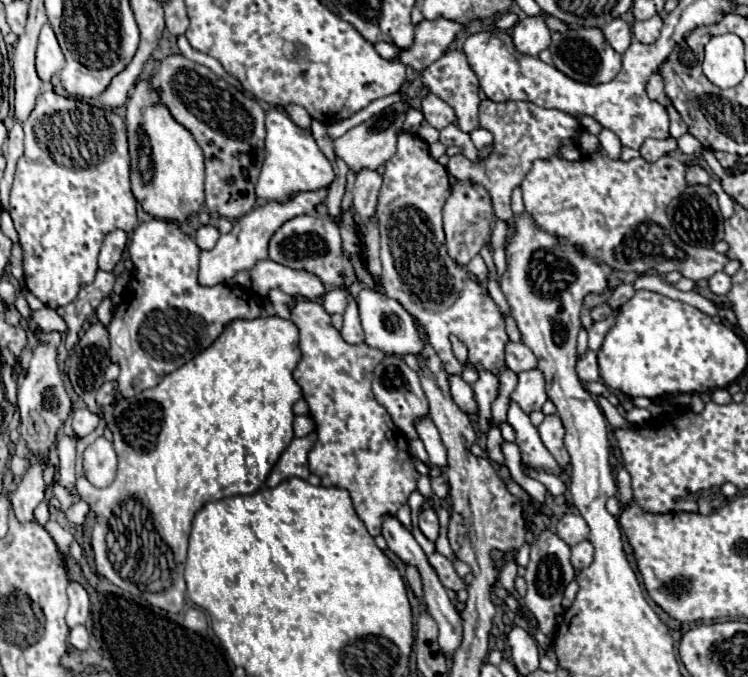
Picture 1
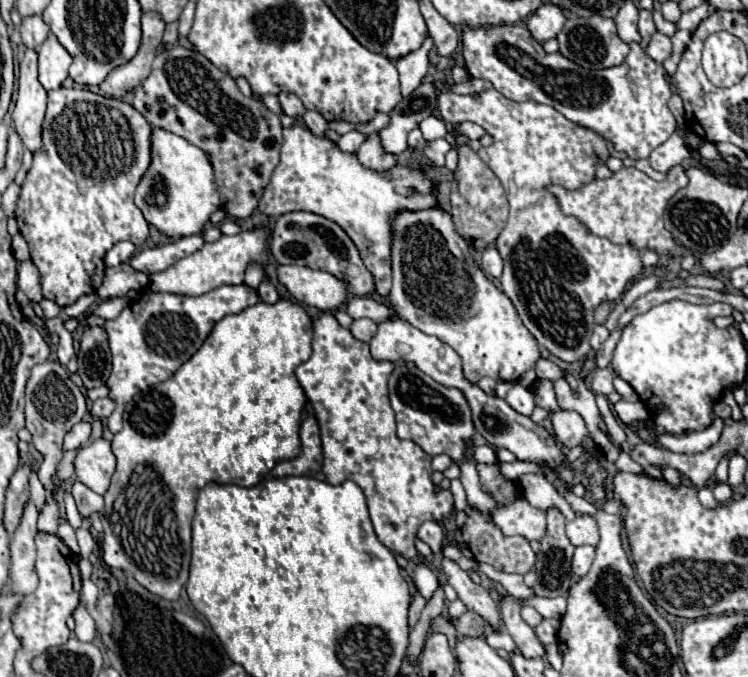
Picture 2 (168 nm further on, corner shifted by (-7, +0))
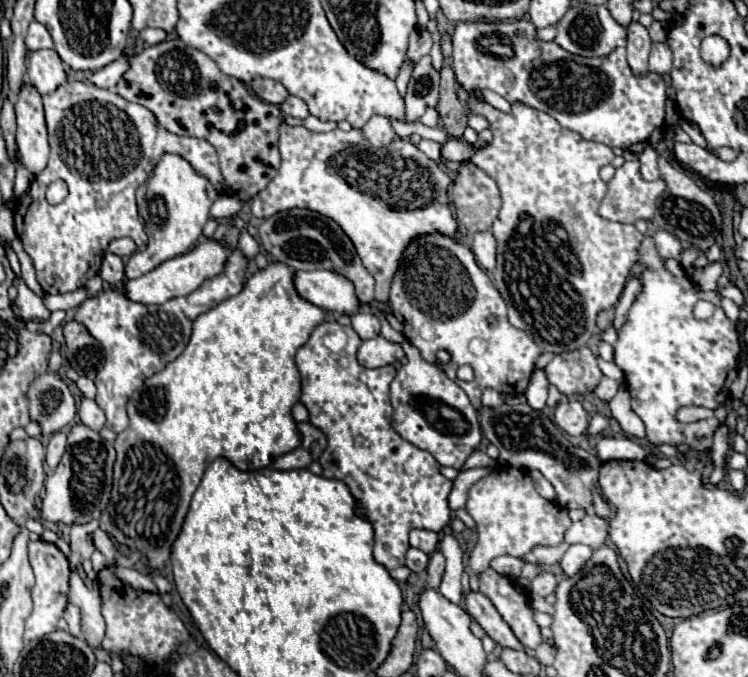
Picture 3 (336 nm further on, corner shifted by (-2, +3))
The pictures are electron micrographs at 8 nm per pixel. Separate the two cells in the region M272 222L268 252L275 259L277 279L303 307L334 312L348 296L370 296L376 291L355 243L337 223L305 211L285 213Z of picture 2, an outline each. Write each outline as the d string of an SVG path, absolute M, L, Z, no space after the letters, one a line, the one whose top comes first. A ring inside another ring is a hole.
M305 211L285 213L273 219L272 222L268 252L270 252L270 255L275 259L275 264L299 265L331 273L331 275L334 275L334 277L337 277L337 279L346 284L348 296L370 296L376 291L373 275L371 275L367 267L365 267L355 243L353 243L349 235L347 235L337 223L321 215Z
M277 265L277 279L303 307L334 312L348 299L343 281L318 269L299 265Z

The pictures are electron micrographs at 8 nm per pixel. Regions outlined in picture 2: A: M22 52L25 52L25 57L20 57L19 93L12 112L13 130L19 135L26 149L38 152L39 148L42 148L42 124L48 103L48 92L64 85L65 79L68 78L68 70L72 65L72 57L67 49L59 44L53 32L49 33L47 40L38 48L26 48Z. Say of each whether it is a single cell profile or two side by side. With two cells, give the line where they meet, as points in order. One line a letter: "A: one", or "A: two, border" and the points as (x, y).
A: two, border (36, 48), (37, 78), (47, 92)

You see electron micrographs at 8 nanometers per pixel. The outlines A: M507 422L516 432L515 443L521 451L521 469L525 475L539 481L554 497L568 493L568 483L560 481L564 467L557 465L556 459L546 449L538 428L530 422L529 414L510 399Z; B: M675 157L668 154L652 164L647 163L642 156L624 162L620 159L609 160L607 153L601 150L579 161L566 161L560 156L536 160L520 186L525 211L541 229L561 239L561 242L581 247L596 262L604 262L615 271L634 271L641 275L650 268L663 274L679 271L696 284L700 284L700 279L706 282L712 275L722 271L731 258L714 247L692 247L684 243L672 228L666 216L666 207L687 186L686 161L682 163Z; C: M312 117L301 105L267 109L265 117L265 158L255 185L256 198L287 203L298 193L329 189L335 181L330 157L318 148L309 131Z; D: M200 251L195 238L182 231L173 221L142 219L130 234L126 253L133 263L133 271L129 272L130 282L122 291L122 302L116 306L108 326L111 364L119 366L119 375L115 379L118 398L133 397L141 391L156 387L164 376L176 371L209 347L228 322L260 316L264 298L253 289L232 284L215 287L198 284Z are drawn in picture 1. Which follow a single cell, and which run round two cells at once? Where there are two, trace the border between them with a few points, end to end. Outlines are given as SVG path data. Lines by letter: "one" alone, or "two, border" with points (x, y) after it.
A: two, border (522, 464), (525, 463), (535, 468), (561, 475)
B: one
C: two, border (283, 108), (294, 122), (300, 127), (308, 129)
D: one

